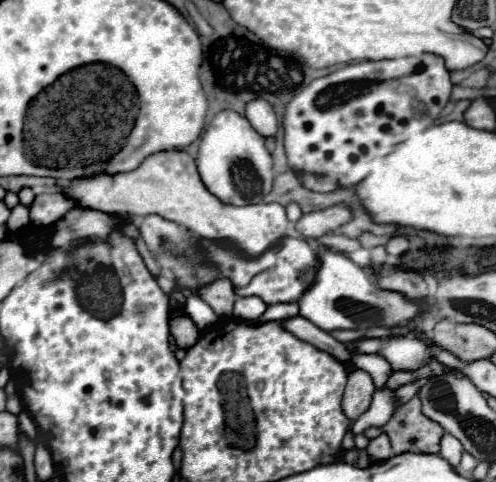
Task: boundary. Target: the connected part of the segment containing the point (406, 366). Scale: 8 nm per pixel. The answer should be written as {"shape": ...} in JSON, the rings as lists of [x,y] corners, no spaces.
{"shape":[[[367,338],[355,342],[357,352],[363,354],[381,354],[391,362],[393,370],[415,370],[423,366],[431,356],[427,354],[427,346],[417,338],[395,338],[395,340],[379,340]]]}

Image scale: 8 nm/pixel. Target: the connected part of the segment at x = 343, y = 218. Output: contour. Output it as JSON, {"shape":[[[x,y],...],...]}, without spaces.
{"shape":[[[335,204],[331,208],[303,214],[303,218],[295,224],[299,232],[333,232],[345,222],[353,218],[353,212],[347,204]]]}

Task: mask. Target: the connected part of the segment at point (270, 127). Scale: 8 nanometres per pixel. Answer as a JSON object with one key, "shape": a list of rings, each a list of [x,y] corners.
{"shape":[[[251,100],[251,104],[247,104],[247,108],[245,108],[245,118],[261,136],[265,136],[265,138],[275,136],[277,116],[275,116],[271,104],[267,104],[267,100]]]}

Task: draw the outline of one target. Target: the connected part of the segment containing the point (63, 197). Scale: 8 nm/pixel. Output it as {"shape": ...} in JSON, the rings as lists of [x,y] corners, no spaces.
{"shape":[[[49,192],[39,194],[31,208],[31,224],[37,228],[47,228],[53,222],[61,220],[71,208],[75,208],[75,200],[71,200],[65,192]]]}

